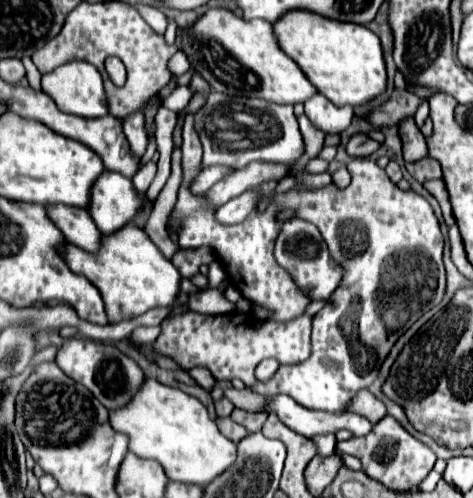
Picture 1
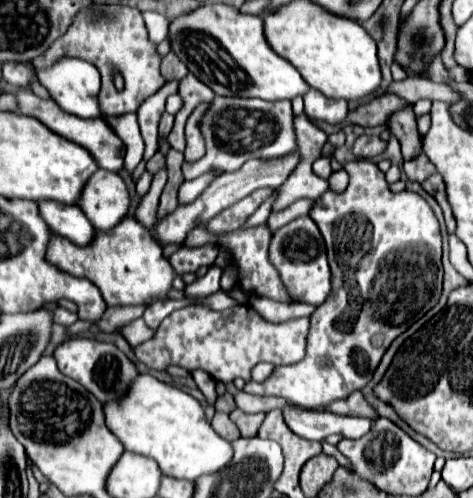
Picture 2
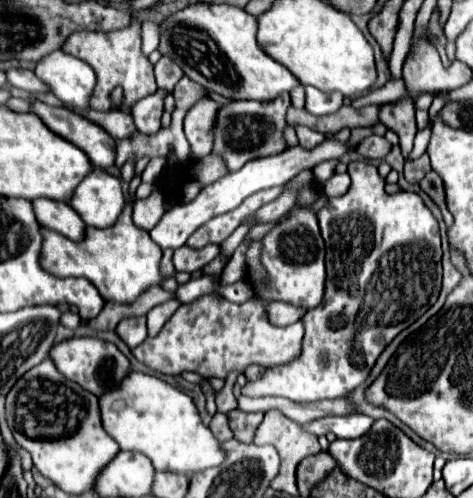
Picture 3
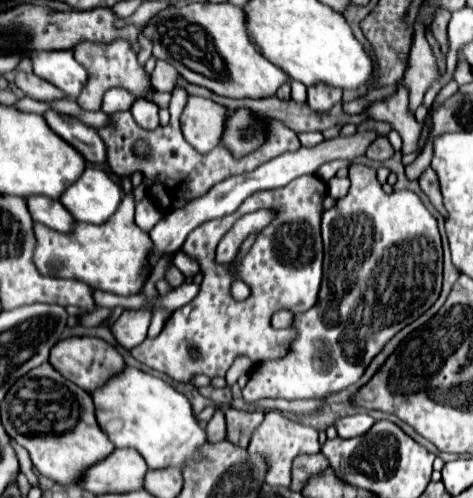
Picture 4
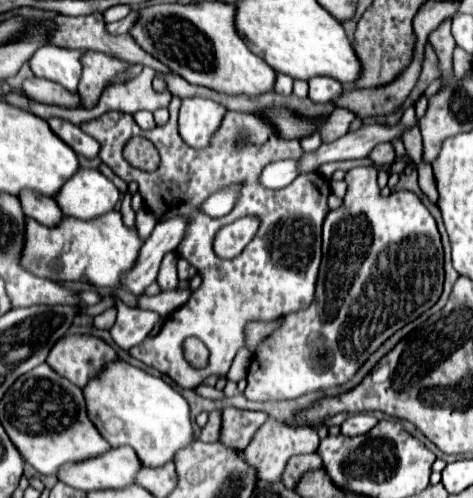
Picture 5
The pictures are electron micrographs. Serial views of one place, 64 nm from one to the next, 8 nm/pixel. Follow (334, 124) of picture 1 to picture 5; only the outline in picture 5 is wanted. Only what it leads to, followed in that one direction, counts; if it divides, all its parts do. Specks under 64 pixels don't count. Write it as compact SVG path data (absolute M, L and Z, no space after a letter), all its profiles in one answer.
M318 76L308 80L310 84L310 98L314 102L330 102L332 98L342 94L342 84L338 80L332 80L330 76Z

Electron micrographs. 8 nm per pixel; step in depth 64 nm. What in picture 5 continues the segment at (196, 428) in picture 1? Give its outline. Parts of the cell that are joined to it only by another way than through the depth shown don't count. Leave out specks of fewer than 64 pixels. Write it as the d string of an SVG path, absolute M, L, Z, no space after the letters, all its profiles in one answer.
M116 360L116 364L104 368L104 372L100 372L100 378L92 380L92 384L88 384L88 388L82 388L82 392L84 400L88 402L88 416L92 416L92 422L96 424L98 432L108 440L110 446L124 446L124 444L132 446L142 466L152 468L166 464L174 458L176 450L188 446L194 440L188 402L162 378L156 378L128 362Z

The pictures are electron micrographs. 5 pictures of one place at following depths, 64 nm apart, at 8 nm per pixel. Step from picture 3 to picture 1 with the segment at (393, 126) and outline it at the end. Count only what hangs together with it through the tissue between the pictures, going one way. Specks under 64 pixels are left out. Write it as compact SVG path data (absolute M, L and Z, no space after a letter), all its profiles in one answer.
M414 118L402 120L400 126L398 126L398 134L400 134L400 140L402 140L402 152L404 152L406 162L416 162L416 160L428 156L426 138L418 130L418 126L414 124Z

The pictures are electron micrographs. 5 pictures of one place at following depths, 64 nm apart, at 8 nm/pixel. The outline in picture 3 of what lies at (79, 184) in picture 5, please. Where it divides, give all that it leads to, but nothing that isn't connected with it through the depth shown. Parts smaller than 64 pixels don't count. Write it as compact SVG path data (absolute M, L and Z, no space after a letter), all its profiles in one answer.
M92 168L92 172L88 172L88 176L76 186L68 204L88 226L108 228L124 208L122 184L106 170Z

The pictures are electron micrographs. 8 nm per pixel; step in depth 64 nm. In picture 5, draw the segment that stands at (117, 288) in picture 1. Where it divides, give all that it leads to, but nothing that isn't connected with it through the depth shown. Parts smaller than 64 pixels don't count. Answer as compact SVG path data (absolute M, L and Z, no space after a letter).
M108 212L108 216L98 216L96 220L76 220L64 216L58 228L48 228L32 218L26 218L24 232L24 252L20 264L28 268L34 276L64 282L78 280L90 282L94 286L104 286L110 290L120 288L120 274L130 270L142 248L142 240L136 230L128 230L122 224L120 212Z

